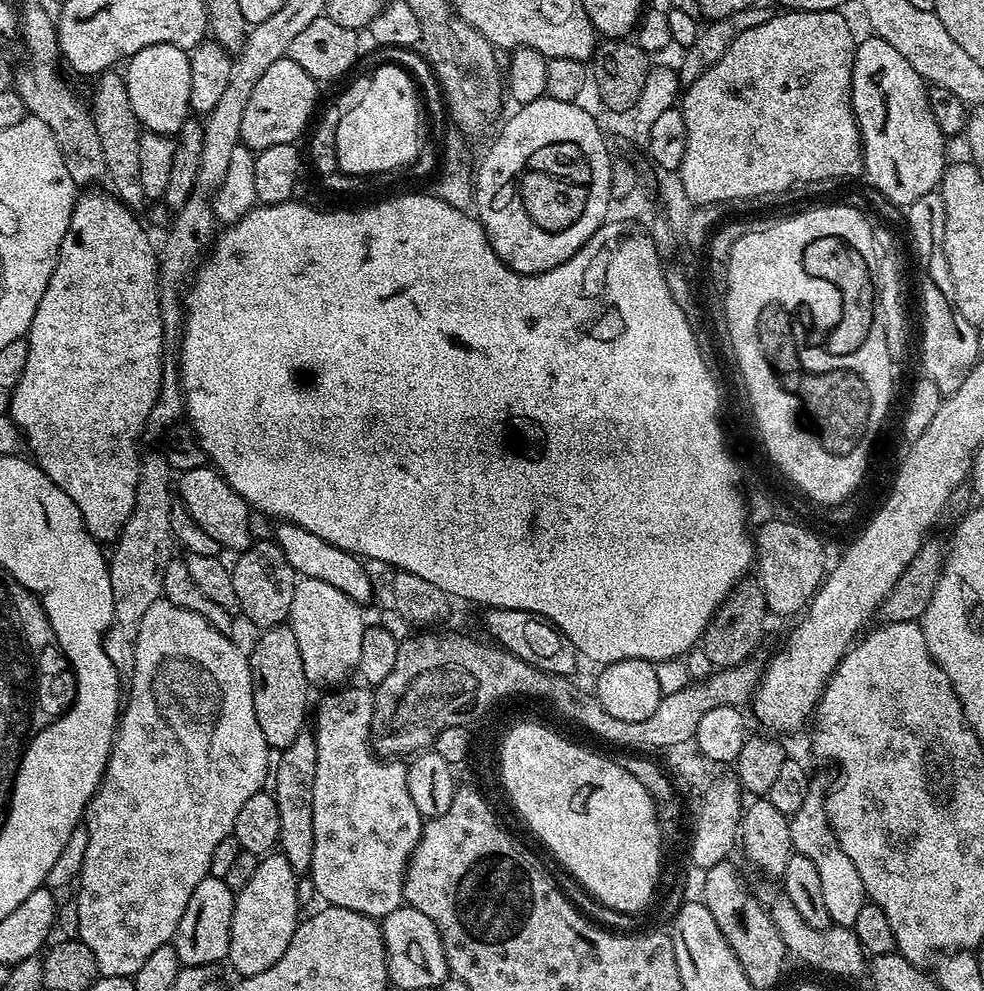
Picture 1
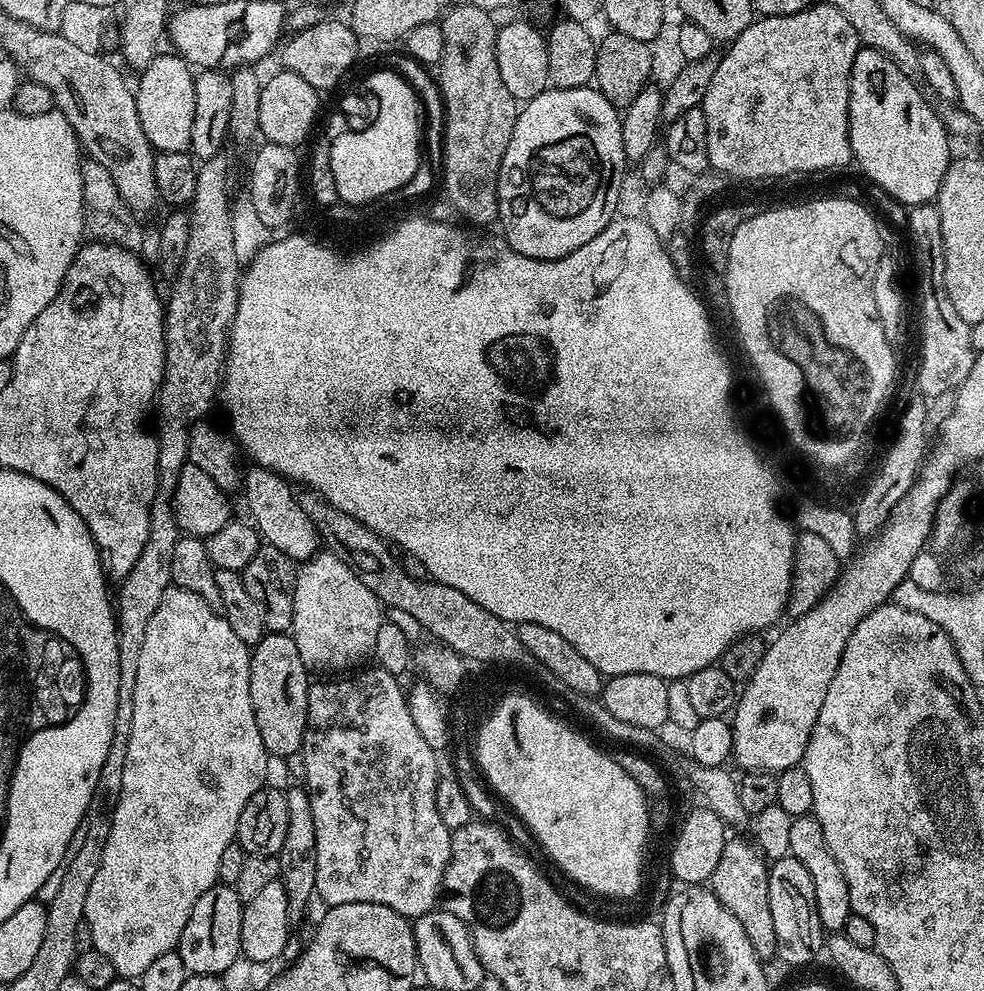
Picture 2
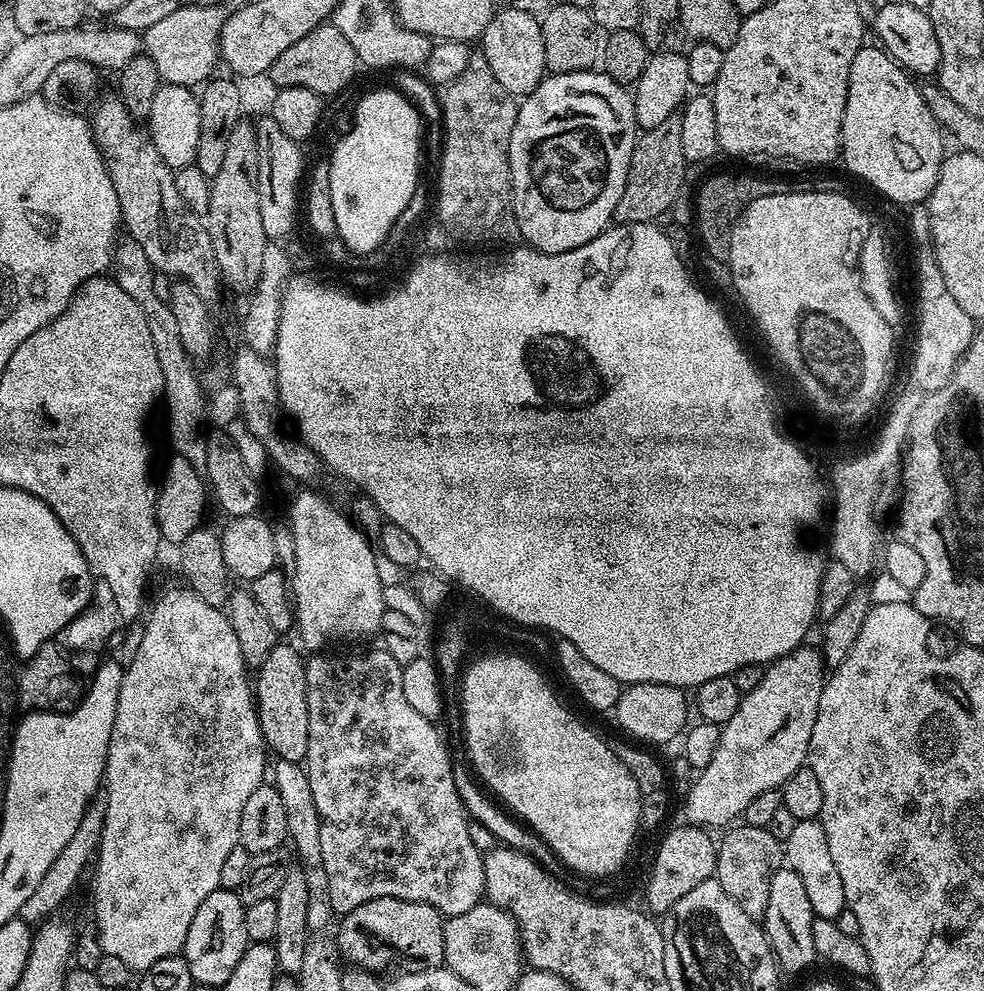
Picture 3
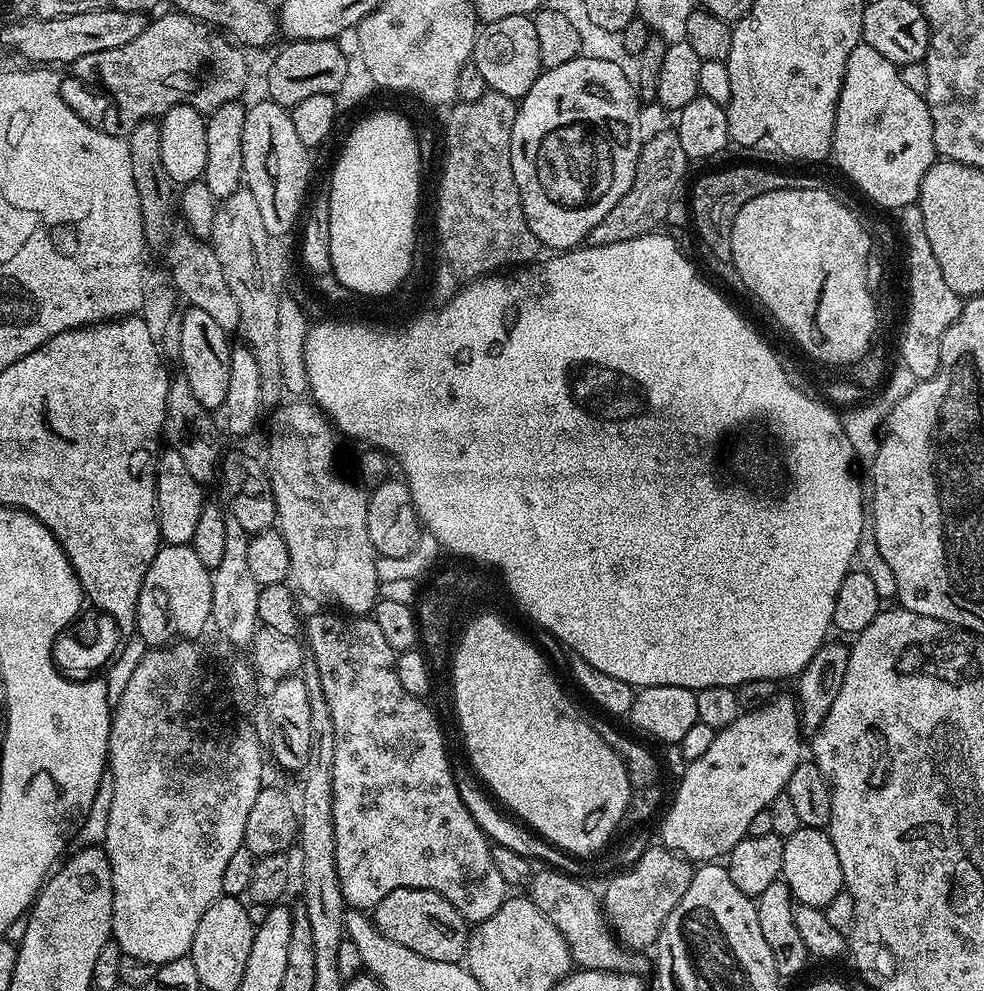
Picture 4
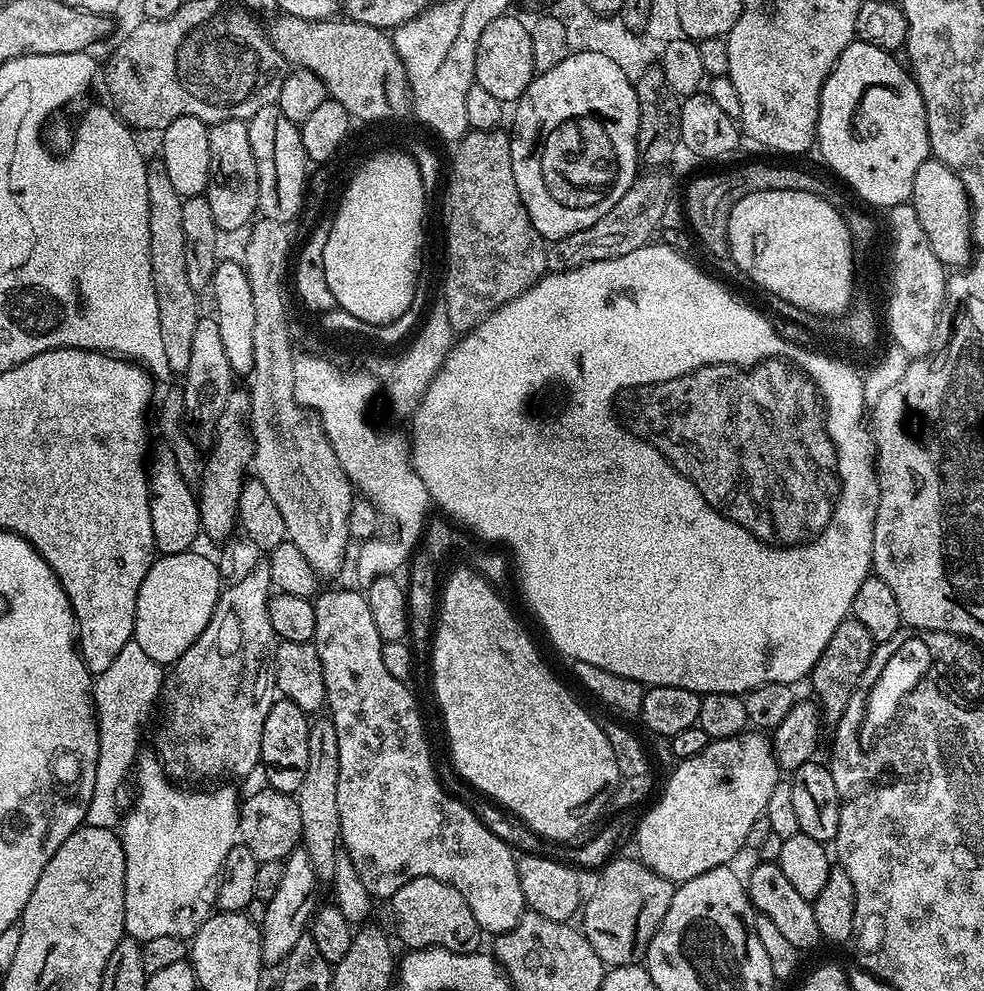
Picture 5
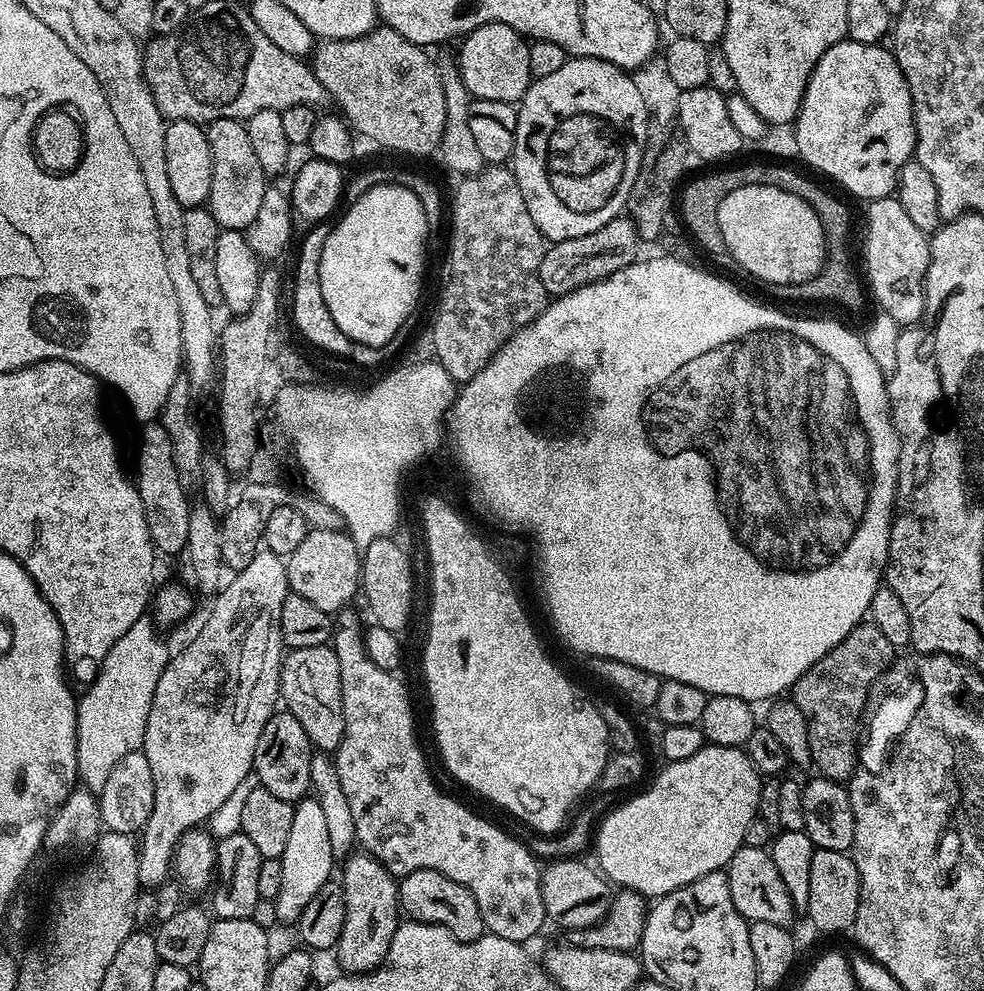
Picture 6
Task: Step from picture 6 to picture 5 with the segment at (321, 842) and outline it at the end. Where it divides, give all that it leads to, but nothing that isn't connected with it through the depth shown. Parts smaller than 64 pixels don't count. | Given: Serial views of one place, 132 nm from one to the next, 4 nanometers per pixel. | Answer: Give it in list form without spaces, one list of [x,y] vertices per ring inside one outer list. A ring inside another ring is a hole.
[[[304,847],[295,848],[282,862],[282,882],[270,898],[266,906],[266,922],[260,924],[260,941],[262,942],[262,958],[265,965],[283,965],[284,960],[294,950],[298,938],[306,935],[310,921],[318,907],[316,901],[316,886],[318,879],[310,862],[310,857]]]

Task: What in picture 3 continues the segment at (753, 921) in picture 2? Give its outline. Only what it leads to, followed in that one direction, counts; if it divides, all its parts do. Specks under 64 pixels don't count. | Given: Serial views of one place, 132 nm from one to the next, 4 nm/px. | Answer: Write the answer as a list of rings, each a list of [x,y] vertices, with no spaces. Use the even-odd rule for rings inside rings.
[[[741,823],[740,828],[736,827],[729,827],[723,833],[725,836],[719,837],[714,879],[722,886],[722,890],[726,890],[726,894],[730,894],[730,898],[734,898],[734,902],[738,902],[738,906],[742,906],[742,910],[746,910],[746,914],[760,918],[766,910],[766,902],[770,902],[770,878],[774,878],[776,871],[785,863],[784,849],[780,839],[768,828],[759,828],[745,823]]]

